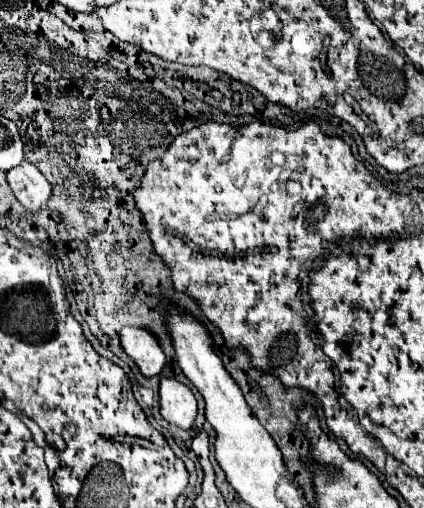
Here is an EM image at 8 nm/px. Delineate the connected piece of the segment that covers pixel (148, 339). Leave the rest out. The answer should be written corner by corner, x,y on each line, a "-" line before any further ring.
122,328
120,332
120,346
122,350
136,362
144,376
156,376
162,372
166,364
166,356
158,346
154,334
144,328

